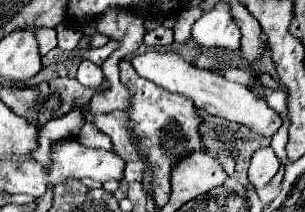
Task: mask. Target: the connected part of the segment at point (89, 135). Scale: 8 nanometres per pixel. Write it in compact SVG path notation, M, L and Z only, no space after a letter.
M89 122L83 124L83 128L79 132L79 142L89 148L103 148L113 151L111 138L107 138L107 134L101 134L101 130L95 130L95 126L91 126Z

